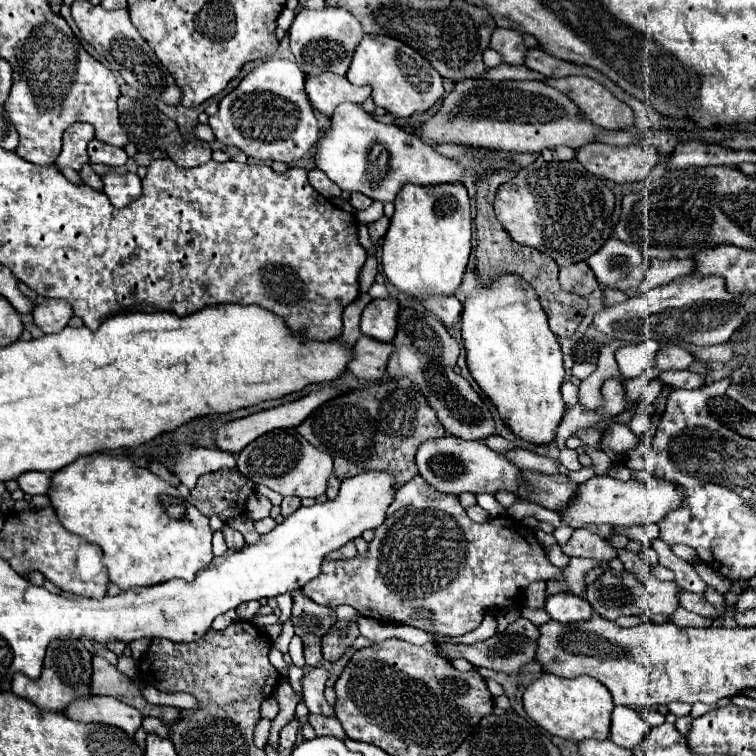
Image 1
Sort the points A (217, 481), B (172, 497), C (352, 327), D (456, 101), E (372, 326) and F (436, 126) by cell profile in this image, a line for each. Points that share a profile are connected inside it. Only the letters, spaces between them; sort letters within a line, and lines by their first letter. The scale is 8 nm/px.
A
B
C
D F
E

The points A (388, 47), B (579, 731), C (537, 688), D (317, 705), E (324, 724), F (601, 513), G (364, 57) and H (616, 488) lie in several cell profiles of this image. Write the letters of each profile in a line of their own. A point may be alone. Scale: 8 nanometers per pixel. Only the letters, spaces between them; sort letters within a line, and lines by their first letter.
A G
B C
D
E
F H

